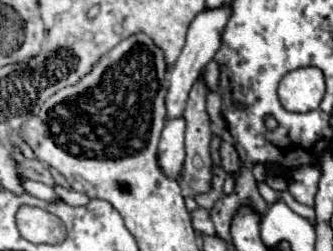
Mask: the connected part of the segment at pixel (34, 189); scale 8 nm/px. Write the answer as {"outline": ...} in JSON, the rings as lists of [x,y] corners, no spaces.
{"outline":[[[25,181],[23,187],[25,187],[33,197],[39,197],[39,199],[43,199],[43,201],[47,201],[47,203],[57,203],[57,201],[61,201],[61,197],[59,197],[51,187],[47,187],[47,185],[43,185],[43,183]]]}

